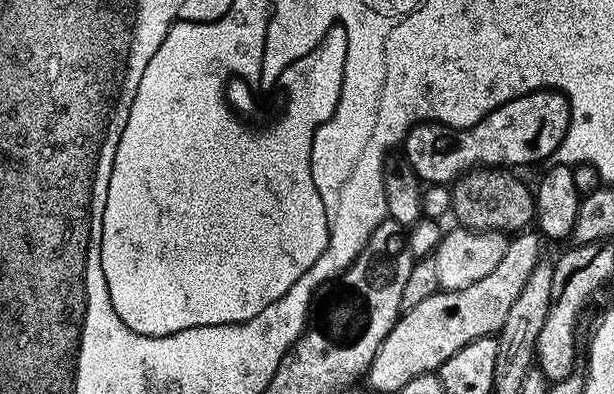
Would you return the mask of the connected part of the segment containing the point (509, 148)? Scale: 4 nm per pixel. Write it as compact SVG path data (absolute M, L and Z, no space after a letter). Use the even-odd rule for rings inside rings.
M544 89L542 91L530 91L527 95L517 97L513 101L509 101L505 105L501 105L497 109L488 111L486 117L476 122L471 128L467 130L452 130L450 133L448 128L439 125L436 126L434 122L422 121L416 123L408 130L405 138L405 146L407 145L407 153L405 153L405 160L412 169L415 171L417 177L422 180L424 184L446 184L450 185L459 178L460 175L464 174L468 169L474 169L478 166L490 167L492 169L519 169L522 163L539 163L542 159L547 159L552 154L553 156L558 152L559 146L563 143L563 138L567 136L567 130L571 124L571 103L567 99L566 95L562 91L552 91L550 89Z

